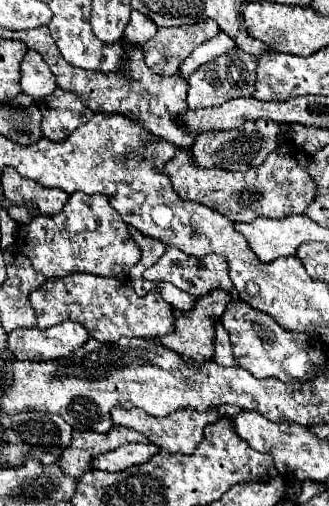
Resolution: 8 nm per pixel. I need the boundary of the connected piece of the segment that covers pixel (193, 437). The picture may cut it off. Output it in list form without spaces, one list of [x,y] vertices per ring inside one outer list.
[[[115,408],[111,412],[111,418],[113,418],[113,424],[115,426],[127,426],[127,428],[133,428],[141,434],[145,434],[155,446],[159,448],[167,448],[169,452],[181,452],[181,454],[191,454],[199,442],[203,440],[203,428],[207,424],[211,424],[213,420],[219,420],[219,410],[217,408],[211,408],[207,412],[195,412],[195,410],[179,410],[179,412],[173,412],[169,416],[163,416],[163,418],[153,418],[149,416],[147,412],[139,410],[139,408],[131,408],[131,410],[121,410],[121,408]]]

